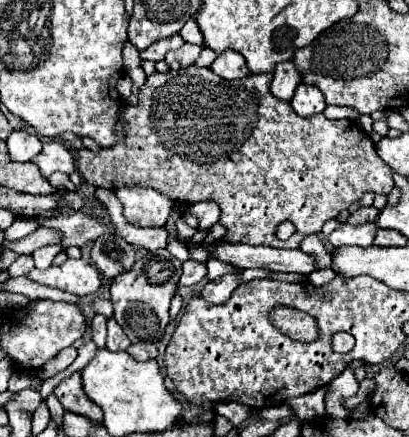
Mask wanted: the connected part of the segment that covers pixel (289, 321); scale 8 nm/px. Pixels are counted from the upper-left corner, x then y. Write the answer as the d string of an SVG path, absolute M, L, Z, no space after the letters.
M274 306L274 310L270 310L270 322L282 330L282 334L298 342L312 342L318 338L318 322L314 322L306 312L300 314L300 310L294 308Z

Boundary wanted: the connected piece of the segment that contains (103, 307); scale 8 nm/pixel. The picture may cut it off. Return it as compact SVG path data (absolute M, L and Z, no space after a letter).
M92 298L92 300L90 300L90 306L92 306L92 310L94 310L96 314L102 314L102 316L106 316L106 318L112 316L112 304L110 304L110 300Z

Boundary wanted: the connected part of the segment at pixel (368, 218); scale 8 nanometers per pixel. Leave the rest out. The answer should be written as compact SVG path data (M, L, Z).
M368 206L368 208L358 208L356 212L352 212L348 216L348 222L358 226L358 224L364 224L364 222L374 222L378 216L378 210L374 206Z

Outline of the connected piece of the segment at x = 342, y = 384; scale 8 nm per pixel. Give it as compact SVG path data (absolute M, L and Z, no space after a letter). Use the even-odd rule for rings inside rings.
M344 370L340 376L336 376L332 382L326 384L326 414L336 420L346 420L350 416L350 410L344 406L348 398L352 398L358 392L358 382L354 378L352 370Z

